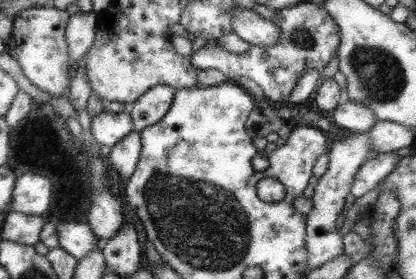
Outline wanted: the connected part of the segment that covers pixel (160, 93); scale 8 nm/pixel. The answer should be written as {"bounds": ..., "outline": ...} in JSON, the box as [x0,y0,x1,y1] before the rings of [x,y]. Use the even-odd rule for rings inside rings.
{"bounds":[127,84,175,132],"outline":[[[161,84],[153,86],[150,90],[145,91],[137,100],[134,100],[128,107],[127,112],[132,122],[132,129],[140,132],[159,122],[174,97],[175,89]]]}

